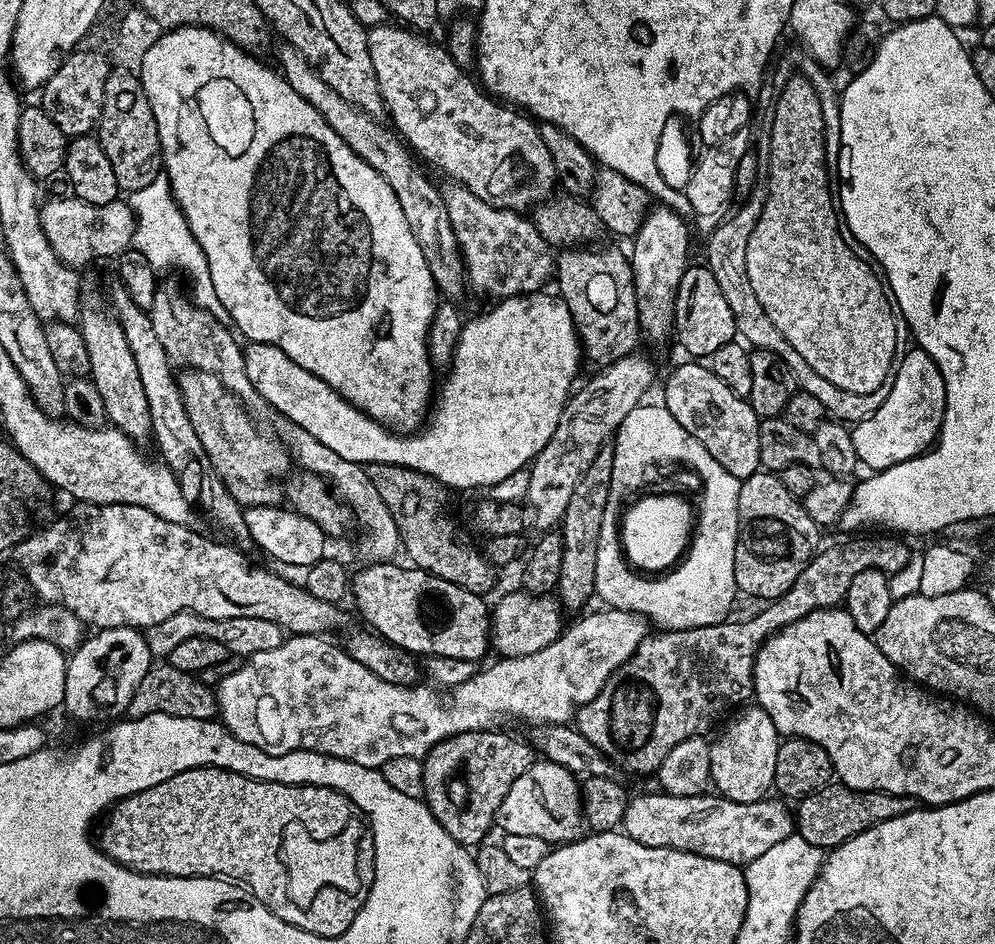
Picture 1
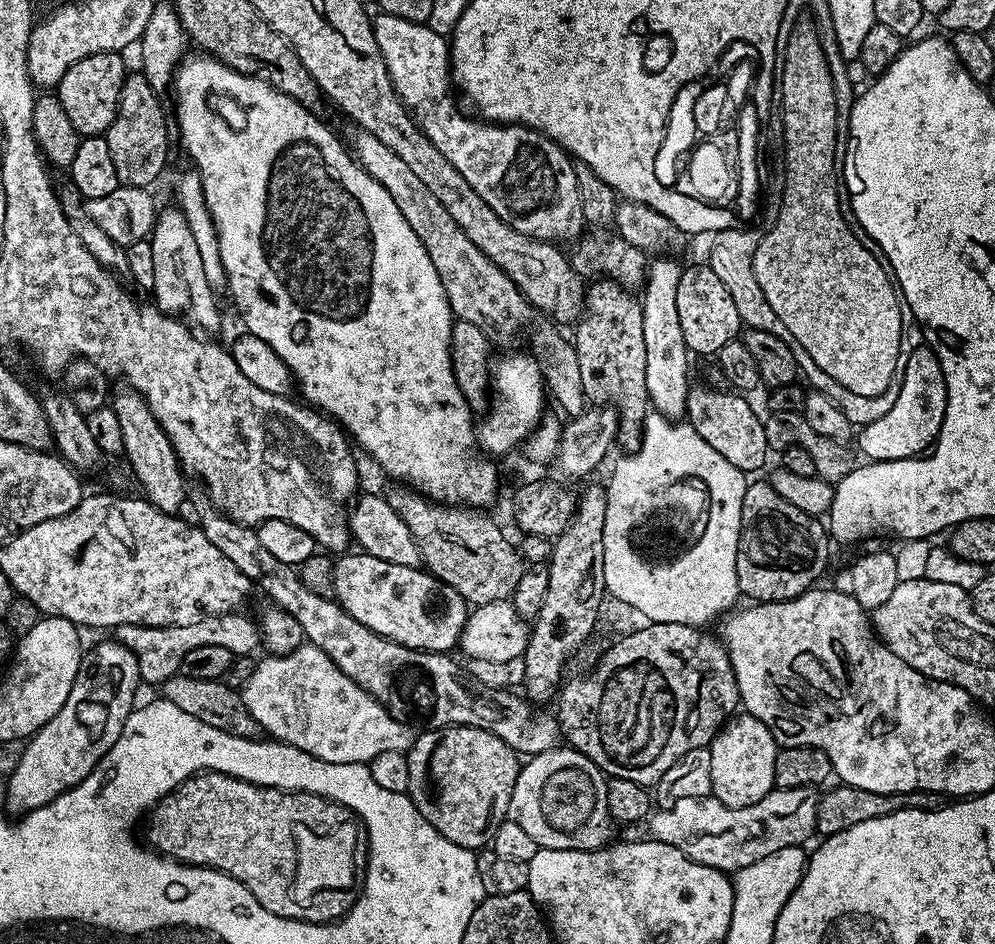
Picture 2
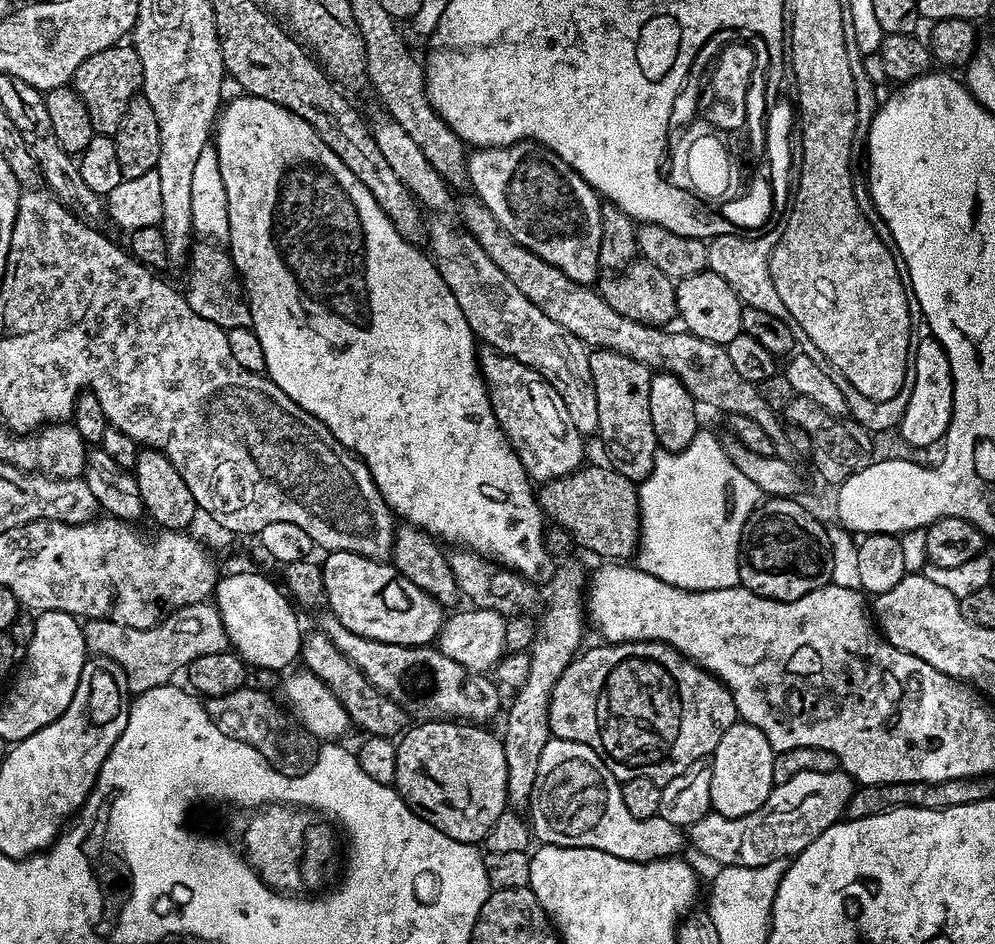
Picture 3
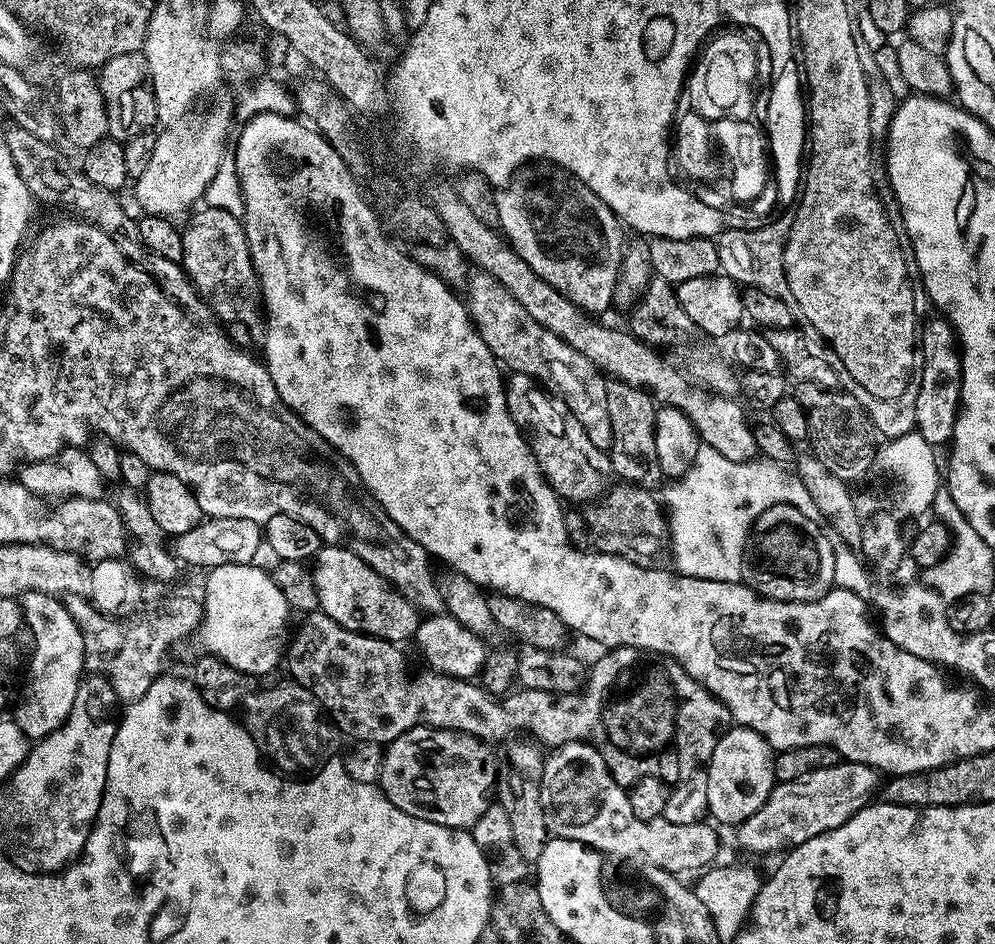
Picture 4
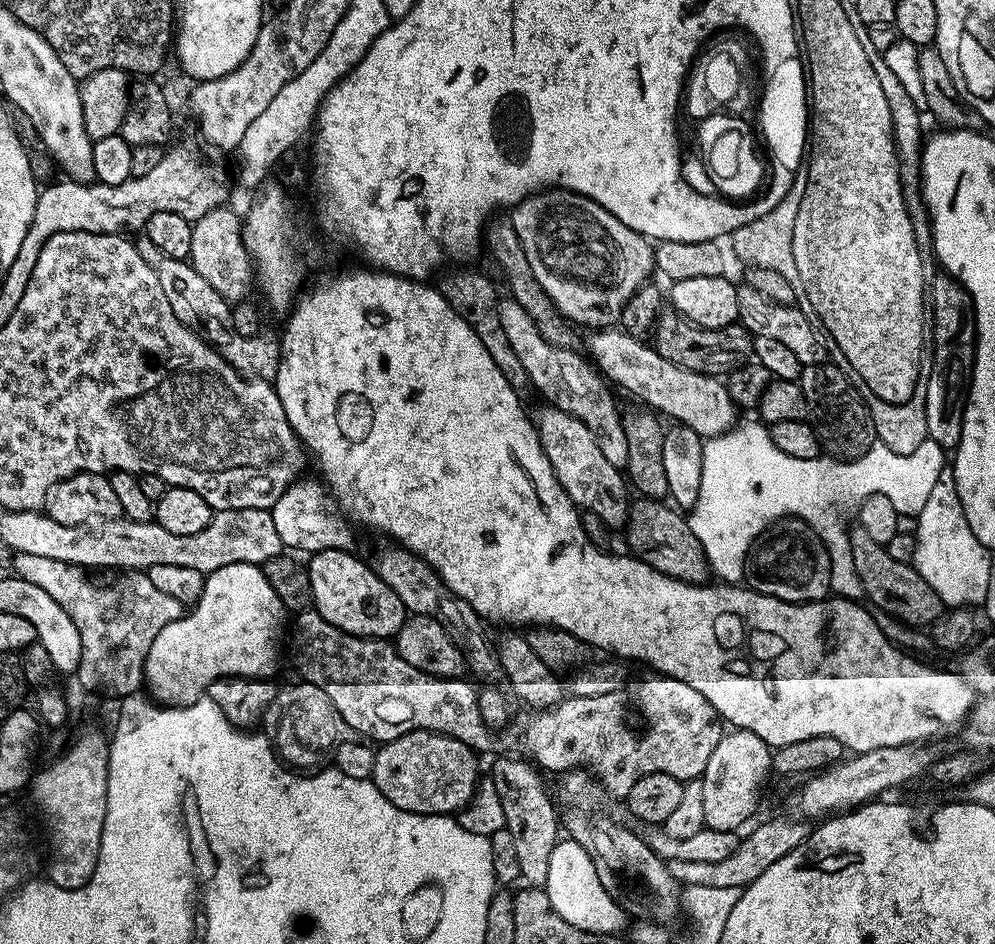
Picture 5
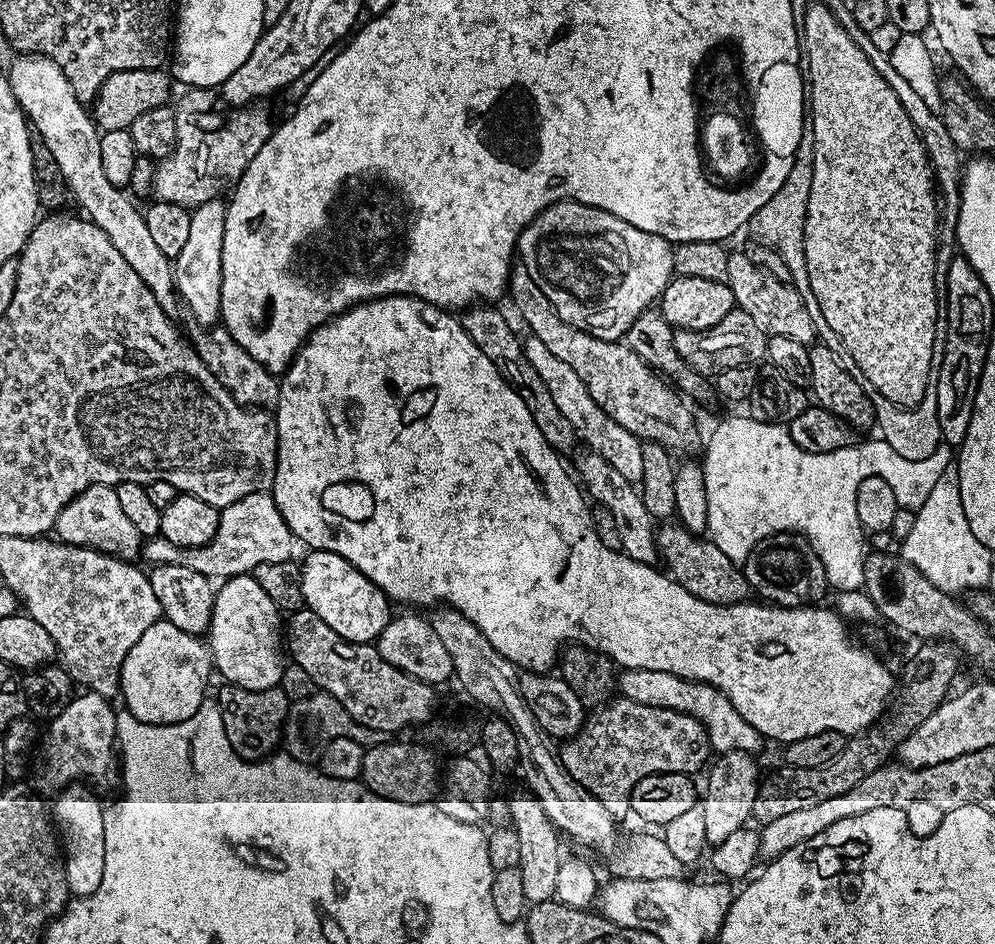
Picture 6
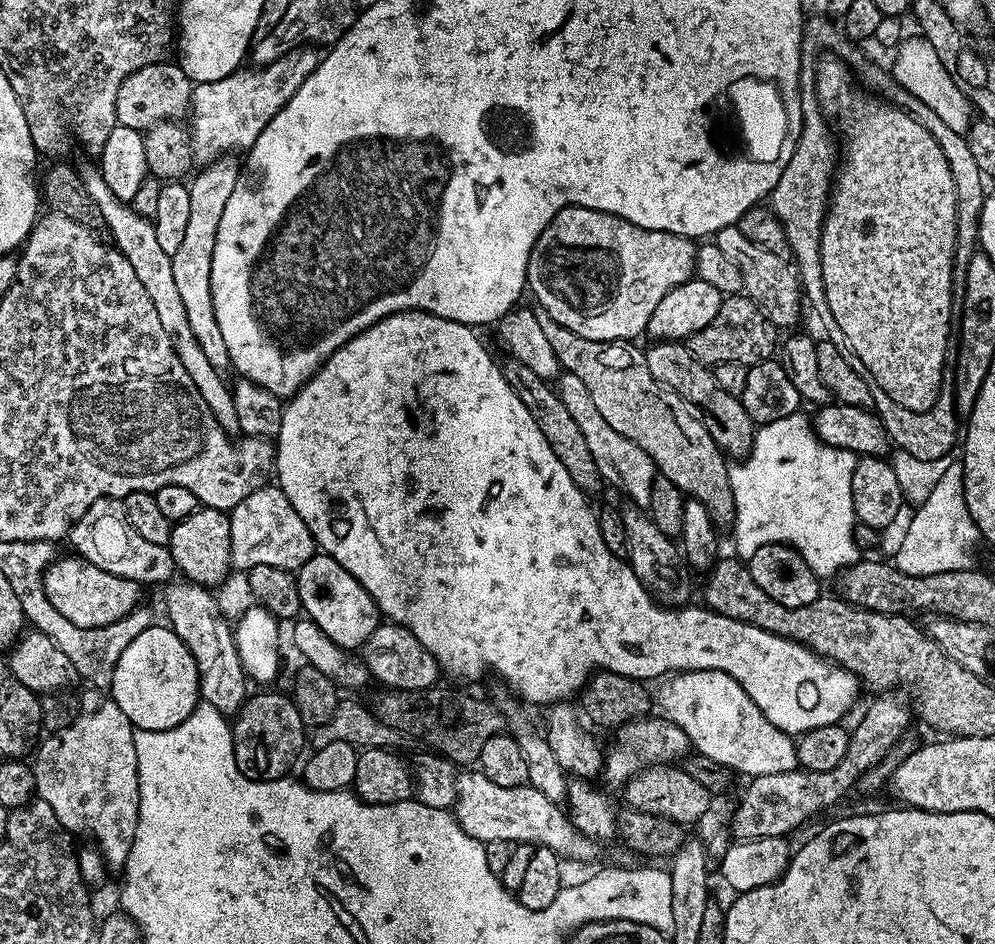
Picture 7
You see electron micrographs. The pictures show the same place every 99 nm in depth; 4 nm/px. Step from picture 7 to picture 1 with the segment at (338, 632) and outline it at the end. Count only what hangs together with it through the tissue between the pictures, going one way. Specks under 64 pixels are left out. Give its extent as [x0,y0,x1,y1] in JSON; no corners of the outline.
[350,562,490,661]

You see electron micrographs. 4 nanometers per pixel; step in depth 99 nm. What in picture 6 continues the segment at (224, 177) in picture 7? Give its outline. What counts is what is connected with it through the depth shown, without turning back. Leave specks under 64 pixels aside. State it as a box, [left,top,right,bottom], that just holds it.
[174,199,226,326]

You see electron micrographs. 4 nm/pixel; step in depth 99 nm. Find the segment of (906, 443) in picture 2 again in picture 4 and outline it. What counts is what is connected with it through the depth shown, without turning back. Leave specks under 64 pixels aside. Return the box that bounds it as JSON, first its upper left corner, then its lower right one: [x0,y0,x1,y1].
[915,318,962,446]

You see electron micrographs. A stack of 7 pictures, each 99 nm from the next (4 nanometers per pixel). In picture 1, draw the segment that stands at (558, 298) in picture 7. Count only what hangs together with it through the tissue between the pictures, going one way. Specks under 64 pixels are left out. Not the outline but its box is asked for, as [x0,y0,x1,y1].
[367,22,558,214]

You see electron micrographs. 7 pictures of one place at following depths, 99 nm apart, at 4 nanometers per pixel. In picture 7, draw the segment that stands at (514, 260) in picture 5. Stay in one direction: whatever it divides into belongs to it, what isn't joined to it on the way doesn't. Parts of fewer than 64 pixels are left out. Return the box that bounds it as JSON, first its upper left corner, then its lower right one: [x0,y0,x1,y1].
[535,308,736,528]

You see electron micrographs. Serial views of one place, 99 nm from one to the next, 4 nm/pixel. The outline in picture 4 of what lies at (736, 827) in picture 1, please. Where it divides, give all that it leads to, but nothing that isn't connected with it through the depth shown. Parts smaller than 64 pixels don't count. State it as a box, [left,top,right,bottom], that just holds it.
[735,762,882,853]

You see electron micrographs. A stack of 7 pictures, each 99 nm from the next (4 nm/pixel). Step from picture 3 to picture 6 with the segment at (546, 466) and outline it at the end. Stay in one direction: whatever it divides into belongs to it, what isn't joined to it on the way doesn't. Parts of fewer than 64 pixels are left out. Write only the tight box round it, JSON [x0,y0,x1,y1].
[575,451,658,565]

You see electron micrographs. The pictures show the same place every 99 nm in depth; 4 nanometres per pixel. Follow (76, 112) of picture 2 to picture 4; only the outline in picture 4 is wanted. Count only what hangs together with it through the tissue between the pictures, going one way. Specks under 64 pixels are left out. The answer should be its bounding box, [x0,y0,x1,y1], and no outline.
[96,51,155,143]

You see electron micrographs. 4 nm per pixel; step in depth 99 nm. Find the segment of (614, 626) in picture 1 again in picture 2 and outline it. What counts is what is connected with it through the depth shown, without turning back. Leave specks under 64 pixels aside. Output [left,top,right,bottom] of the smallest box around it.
[242,642,414,764]

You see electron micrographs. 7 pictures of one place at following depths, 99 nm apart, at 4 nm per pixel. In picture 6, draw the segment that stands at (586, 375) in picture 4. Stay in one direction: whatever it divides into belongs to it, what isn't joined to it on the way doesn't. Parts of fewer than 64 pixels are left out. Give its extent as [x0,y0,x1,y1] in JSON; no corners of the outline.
[523,335,642,486]

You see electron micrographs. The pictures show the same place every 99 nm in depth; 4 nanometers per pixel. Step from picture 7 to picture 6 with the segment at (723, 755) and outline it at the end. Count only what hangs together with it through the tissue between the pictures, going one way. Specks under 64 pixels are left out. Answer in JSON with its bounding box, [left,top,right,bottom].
[617,669,764,754]

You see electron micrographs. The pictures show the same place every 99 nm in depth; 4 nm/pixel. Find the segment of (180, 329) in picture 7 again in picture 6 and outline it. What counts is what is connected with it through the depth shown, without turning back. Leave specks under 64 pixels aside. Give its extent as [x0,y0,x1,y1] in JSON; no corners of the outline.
[6,54,178,317]

